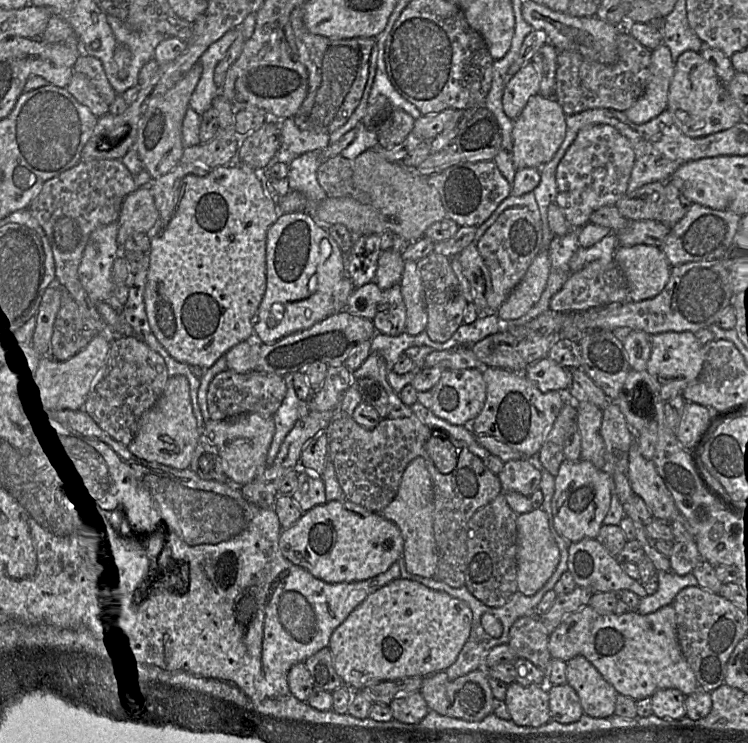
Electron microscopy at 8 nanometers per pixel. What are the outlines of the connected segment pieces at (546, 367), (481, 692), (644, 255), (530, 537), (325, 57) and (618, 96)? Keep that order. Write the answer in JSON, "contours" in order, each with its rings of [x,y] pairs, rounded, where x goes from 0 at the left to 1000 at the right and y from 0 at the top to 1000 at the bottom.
{"contours":[[[[731,480],[706,491],[699,502],[726,529],[747,526],[755,530],[765,515],[763,499]]],[[[650,900],[630,903],[607,915],[600,914],[595,903],[566,911],[560,929],[574,956],[590,962],[610,965],[623,970],[643,970],[660,957],[660,935]]],[[[869,331],[828,332],[821,351],[838,376],[845,406],[880,398],[893,381],[898,362],[885,336]]],[[[725,684],[693,693],[691,785],[703,802],[715,801],[741,771],[747,755],[747,738],[735,716],[731,690]]],[[[406,7],[393,11],[388,19],[400,81],[412,96],[412,125],[392,160],[404,176],[443,182],[465,164],[481,140],[503,55],[493,50],[441,52],[418,46],[409,38],[405,22]]],[[[832,40],[826,47],[825,69],[826,81],[818,87],[809,87],[785,81],[770,70],[746,69],[743,82],[742,133],[757,156],[795,145],[836,151],[858,129],[869,101],[870,69],[857,61],[836,40]]]]}

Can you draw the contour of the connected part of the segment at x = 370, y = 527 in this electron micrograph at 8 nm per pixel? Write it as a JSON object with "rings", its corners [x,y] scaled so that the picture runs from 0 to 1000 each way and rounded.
{"rings":[[[440,674],[406,689],[390,708],[378,712],[373,724],[378,748],[422,778],[437,785],[476,783],[516,770],[539,748],[540,727],[532,708],[508,690],[493,688],[469,674]]]}

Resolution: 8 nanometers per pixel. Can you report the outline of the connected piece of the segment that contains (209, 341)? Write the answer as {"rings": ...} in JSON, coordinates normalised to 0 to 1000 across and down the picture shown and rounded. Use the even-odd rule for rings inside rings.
{"rings":[[[321,221],[289,225],[282,227],[279,234],[273,238],[250,236],[245,240],[230,285],[225,292],[213,295],[209,301],[209,312],[201,320],[199,358],[193,392],[193,409],[201,441],[213,462],[234,485],[250,491],[262,491],[278,497],[314,464],[340,456],[337,428],[345,419],[357,384],[357,312],[370,297],[374,288],[377,287],[373,285],[372,277],[365,273],[356,258],[354,242],[350,234]]]}

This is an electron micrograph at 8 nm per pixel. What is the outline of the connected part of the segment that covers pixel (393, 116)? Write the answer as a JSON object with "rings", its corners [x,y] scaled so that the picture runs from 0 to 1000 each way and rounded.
{"rings":[[[523,145],[503,167],[501,178],[505,184],[505,199],[521,202],[536,194],[551,178],[555,160],[544,151]]]}

